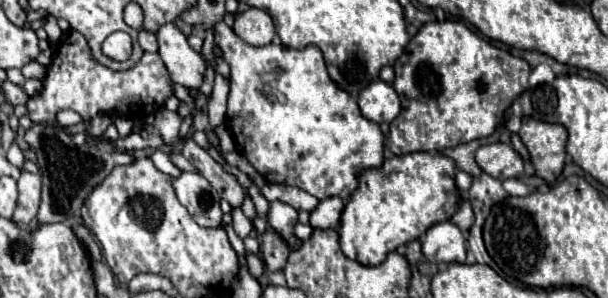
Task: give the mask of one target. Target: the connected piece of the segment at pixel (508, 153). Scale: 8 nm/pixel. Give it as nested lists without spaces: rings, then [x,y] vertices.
[[[506,143],[482,145],[476,151],[476,163],[482,167],[484,173],[498,179],[518,177],[524,171],[522,157]]]

